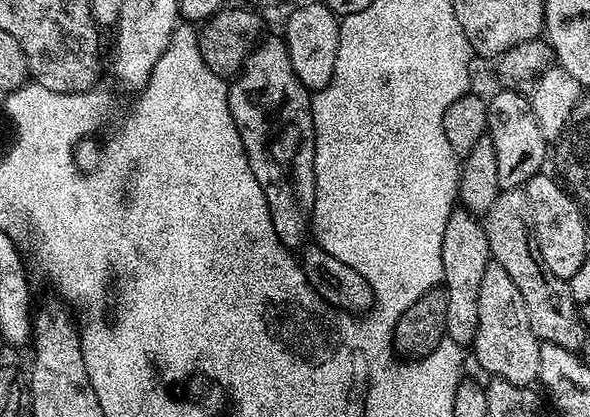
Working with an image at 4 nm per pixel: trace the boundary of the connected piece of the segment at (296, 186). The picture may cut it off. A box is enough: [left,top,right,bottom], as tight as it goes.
[229,41,316,248]

